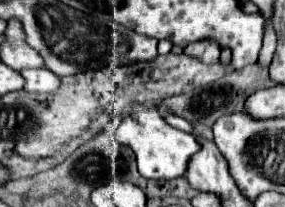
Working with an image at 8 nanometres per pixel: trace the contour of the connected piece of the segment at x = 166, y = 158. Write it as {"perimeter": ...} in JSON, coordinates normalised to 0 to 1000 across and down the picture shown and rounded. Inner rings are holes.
{"perimeter":[[[463,502],[456,541],[435,560],[414,560],[414,570],[421,570],[421,599],[407,609],[407,686],[421,705],[456,705],[456,725],[477,744],[484,831],[505,860],[604,870],[604,860],[646,850],[667,754],[702,725],[702,696],[688,686],[688,667],[660,638],[589,609],[547,512]],[[449,599],[456,599],[456,618],[449,618]]]}

